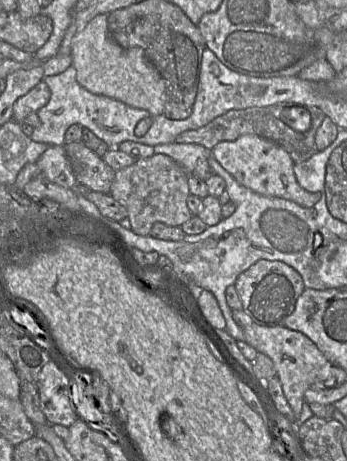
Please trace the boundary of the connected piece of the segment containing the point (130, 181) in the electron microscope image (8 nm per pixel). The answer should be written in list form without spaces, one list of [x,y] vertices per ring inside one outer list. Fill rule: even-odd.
[[[154,154],[137,159],[133,165],[116,171],[110,194],[126,207],[131,230],[141,236],[148,236],[156,222],[181,226],[193,217],[187,205],[190,195],[188,173],[167,155]]]

